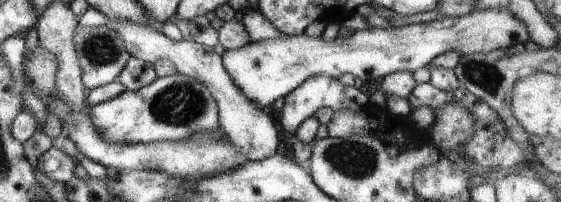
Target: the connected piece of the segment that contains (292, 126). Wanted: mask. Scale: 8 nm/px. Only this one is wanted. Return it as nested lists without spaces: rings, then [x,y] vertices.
[[[323,75],[309,77],[284,99],[285,105],[280,110],[277,127],[281,129],[281,132],[284,130],[287,134],[293,135],[307,119],[314,117],[316,112],[323,107],[329,107],[334,112],[346,110],[361,112],[367,105],[370,105],[369,94],[365,92],[364,86],[361,84],[343,86],[337,78],[329,78]]]

